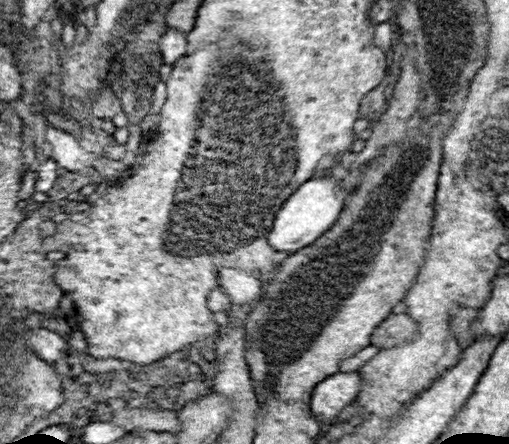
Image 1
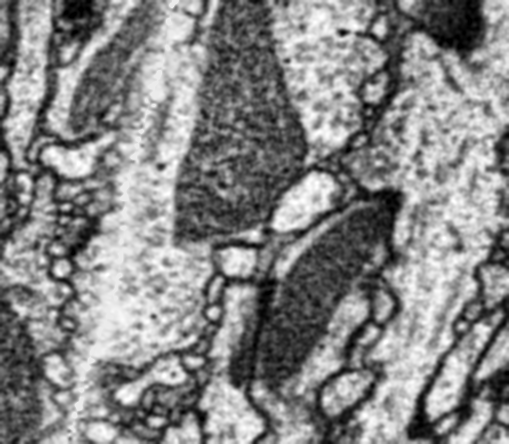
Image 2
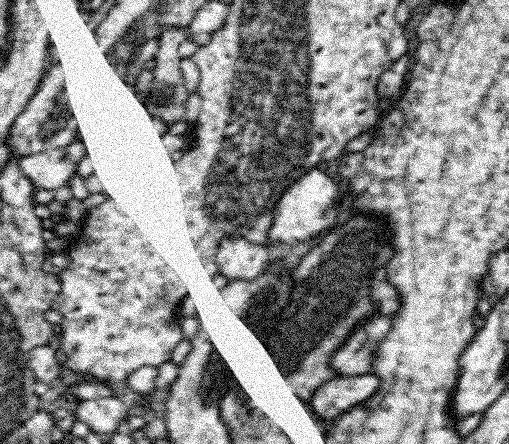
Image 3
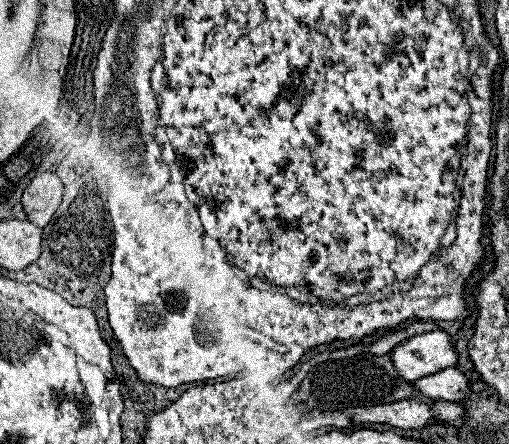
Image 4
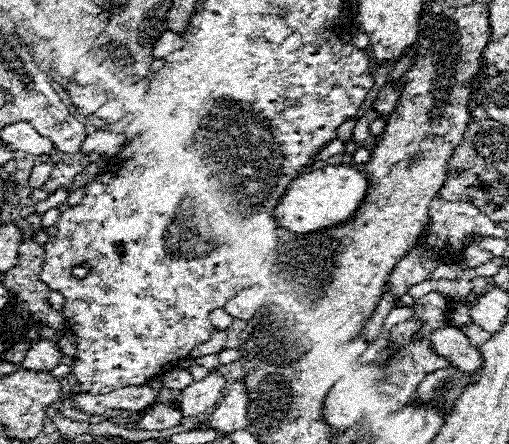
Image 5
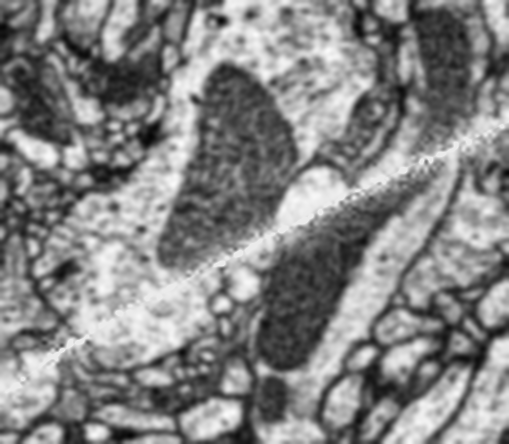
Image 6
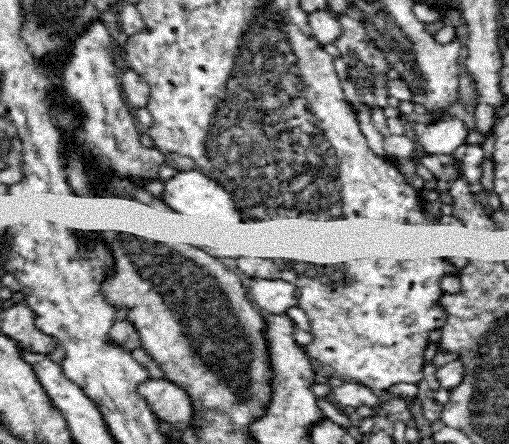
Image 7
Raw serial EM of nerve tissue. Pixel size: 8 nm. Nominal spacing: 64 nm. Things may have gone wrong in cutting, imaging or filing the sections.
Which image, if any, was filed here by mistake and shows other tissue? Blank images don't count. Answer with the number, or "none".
4

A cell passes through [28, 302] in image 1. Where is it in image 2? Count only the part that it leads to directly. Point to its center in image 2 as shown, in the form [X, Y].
[11, 321]

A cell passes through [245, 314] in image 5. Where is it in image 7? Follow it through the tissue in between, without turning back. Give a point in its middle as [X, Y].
[273, 295]

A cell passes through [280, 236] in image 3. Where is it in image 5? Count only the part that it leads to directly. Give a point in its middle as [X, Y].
[321, 198]

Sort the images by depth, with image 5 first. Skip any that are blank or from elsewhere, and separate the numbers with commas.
5, 6, 1, 7, 2, 3

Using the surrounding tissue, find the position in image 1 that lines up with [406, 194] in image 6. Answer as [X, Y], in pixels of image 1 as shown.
[393, 205]

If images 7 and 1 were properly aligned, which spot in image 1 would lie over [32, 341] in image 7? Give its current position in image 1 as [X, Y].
[494, 318]

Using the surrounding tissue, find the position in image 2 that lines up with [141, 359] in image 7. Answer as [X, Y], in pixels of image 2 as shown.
[370, 343]

